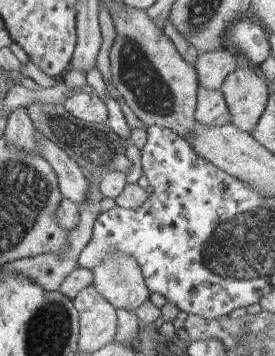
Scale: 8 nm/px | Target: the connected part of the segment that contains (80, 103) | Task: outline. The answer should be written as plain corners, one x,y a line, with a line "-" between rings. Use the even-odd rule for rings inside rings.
75,91
72,97
66,99
64,106
71,115
86,123
104,125
108,120
106,105
94,93

